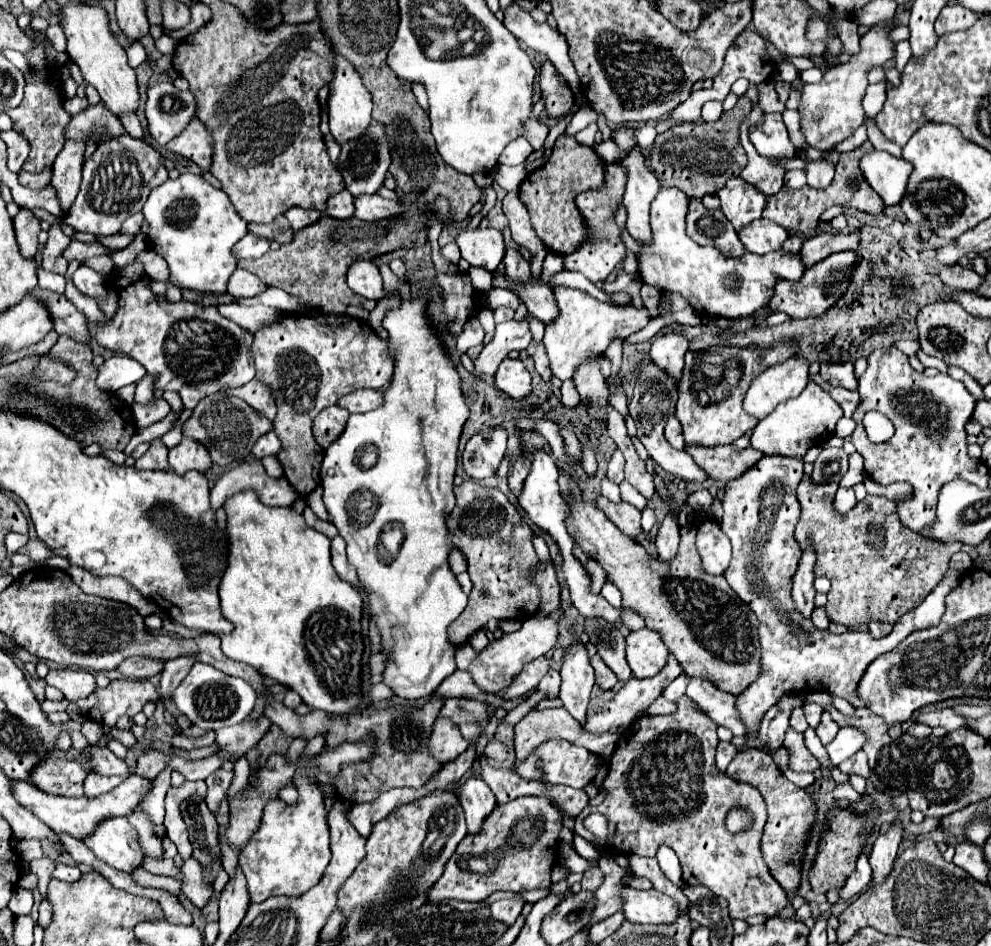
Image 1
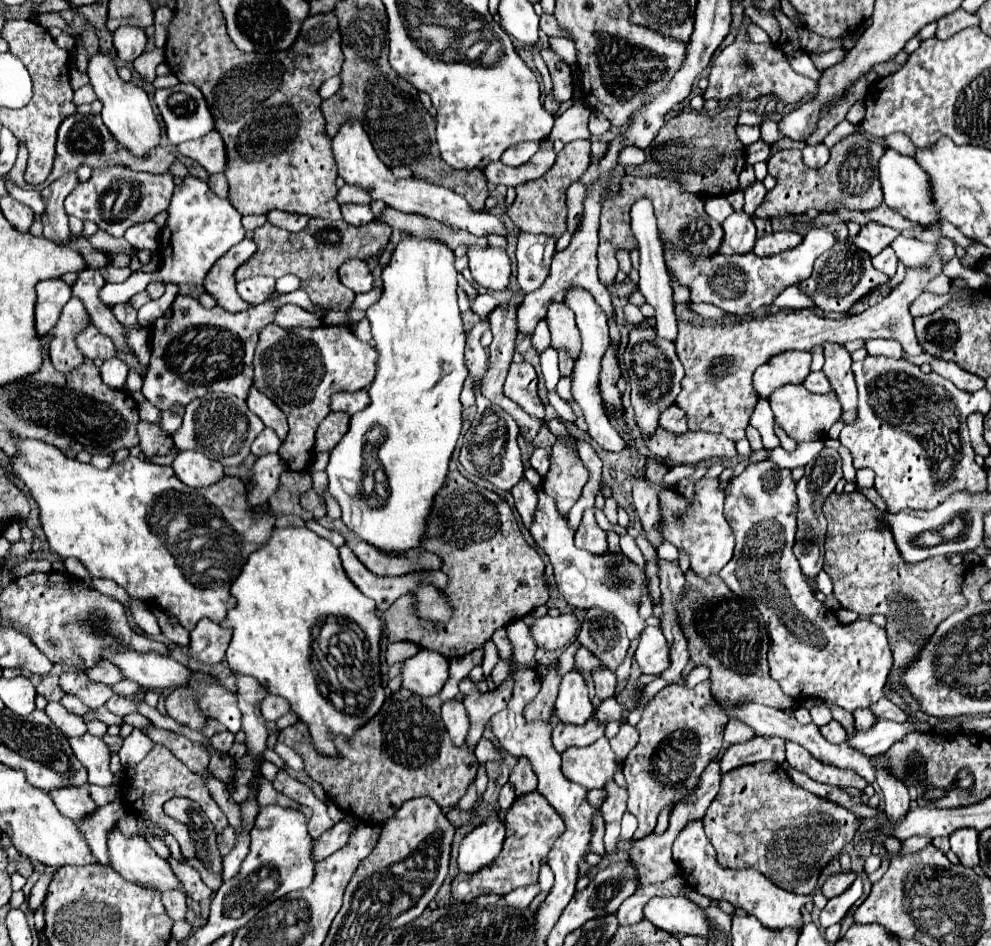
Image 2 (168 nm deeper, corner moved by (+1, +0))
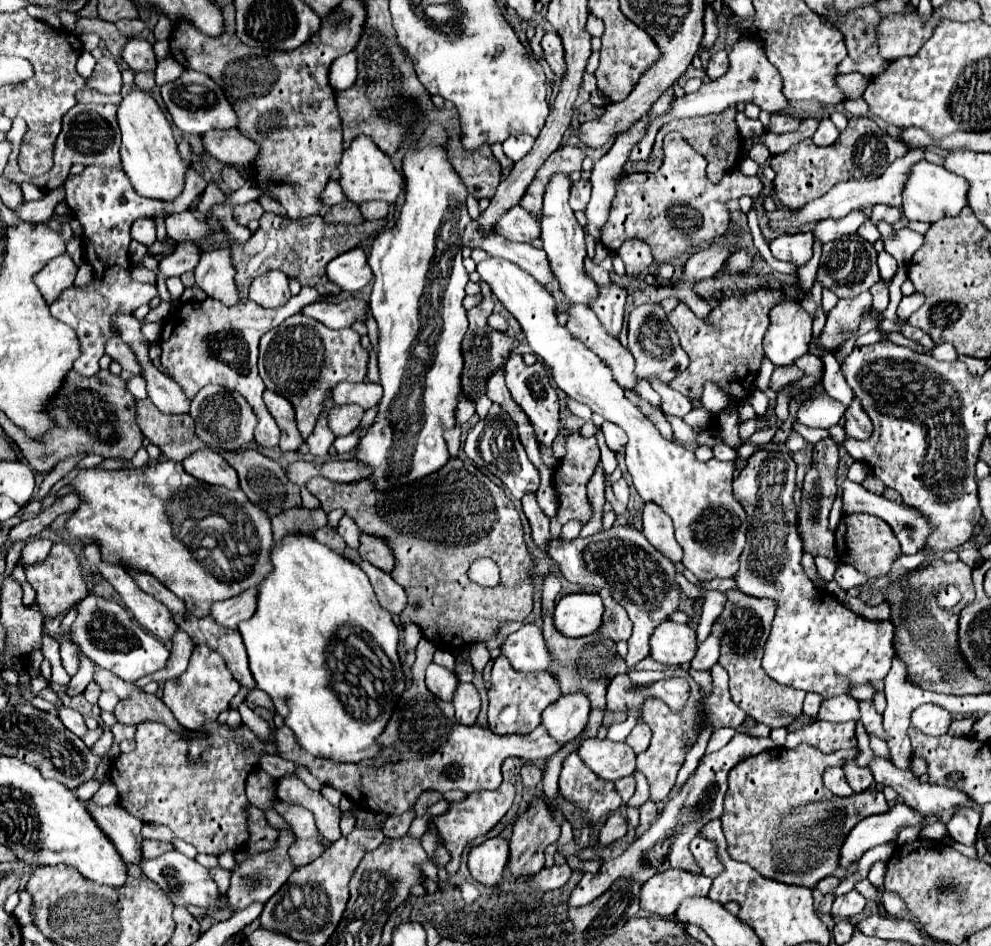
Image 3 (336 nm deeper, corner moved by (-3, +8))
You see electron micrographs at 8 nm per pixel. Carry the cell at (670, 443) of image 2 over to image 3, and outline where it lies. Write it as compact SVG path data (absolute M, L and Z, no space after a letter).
M626 390L626 398L628 398L632 404L636 404L636 406L640 408L640 412L642 412L642 414L644 414L644 416L646 416L646 418L660 430L660 434L662 434L666 440L674 440L672 426L670 426L666 414L664 414L660 408L654 408L650 402L638 398L638 394L634 394L632 390Z

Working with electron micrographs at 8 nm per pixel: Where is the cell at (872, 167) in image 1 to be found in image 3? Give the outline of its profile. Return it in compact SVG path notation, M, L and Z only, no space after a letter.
M920 160L912 164L908 178L902 186L902 206L904 216L908 220L916 222L928 222L934 224L936 220L942 220L946 216L958 216L958 212L966 206L966 180L962 176L956 176L954 172L948 172L946 168L932 164L928 160Z

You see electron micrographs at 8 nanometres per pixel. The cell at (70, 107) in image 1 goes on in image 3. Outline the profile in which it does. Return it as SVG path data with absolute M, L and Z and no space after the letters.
M104 56L90 78L86 78L86 86L102 92L102 94L118 94L122 90L122 76L116 60L112 56Z

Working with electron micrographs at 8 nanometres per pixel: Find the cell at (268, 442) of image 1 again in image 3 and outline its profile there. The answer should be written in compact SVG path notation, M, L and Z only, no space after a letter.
M304 286L296 296L292 296L286 304L278 308L262 308L254 304L252 300L246 300L236 306L224 306L222 302L214 298L206 298L202 302L186 302L170 310L166 316L166 322L162 326L162 338L160 348L162 356L160 362L166 370L166 376L172 378L188 400L196 396L200 388L206 384L220 384L224 388L236 390L248 398L248 402L254 406L254 412L258 416L258 426L254 432L254 440L258 446L276 448L280 440L280 428L270 416L270 412L262 404L262 392L264 384L258 376L256 360L258 360L258 342L262 334L266 334L270 328L276 328L282 320L288 316L300 312L302 306L310 302L328 302L328 304L340 304L342 300L354 298L352 292L340 292L336 296L322 296L312 286Z

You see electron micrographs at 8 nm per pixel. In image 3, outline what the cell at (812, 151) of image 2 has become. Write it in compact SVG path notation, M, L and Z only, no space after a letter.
M824 118L812 140L814 140L816 146L830 146L830 144L834 144L836 138L838 138L836 126L830 122L830 118Z

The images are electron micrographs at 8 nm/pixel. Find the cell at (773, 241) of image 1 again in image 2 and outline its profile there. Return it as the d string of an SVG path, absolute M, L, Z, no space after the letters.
M788 230L772 232L772 234L764 236L764 238L758 238L752 252L754 252L756 256L766 258L766 256L774 256L774 254L778 254L778 252L796 248L800 242L802 242L802 234L798 234L798 232L788 232Z

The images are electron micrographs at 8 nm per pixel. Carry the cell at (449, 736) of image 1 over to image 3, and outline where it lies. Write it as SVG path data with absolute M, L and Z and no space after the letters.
M458 684L452 704L456 708L456 720L464 726L476 724L476 716L480 712L480 696L474 684Z

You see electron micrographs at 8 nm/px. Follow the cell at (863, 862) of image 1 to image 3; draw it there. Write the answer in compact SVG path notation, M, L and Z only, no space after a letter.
M850 890L848 894L836 896L836 900L832 904L832 916L834 918L852 918L862 912L864 904L866 904L864 896L856 890Z

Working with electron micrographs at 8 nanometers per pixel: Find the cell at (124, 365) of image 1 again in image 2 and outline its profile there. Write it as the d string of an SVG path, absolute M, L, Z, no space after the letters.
M120 358L106 360L100 370L102 370L102 380L104 380L104 384L108 384L110 388L118 388L118 390L124 386L126 374L128 374L128 366L126 366Z

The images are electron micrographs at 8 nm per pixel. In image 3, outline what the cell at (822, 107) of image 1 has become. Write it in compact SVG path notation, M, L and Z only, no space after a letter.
M774 114L770 118L770 132L794 132L800 126L800 118L794 118L790 114Z

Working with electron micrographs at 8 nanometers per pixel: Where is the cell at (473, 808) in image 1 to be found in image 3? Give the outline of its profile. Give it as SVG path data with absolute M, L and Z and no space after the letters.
M494 836L478 846L472 846L468 854L468 868L472 878L488 888L494 888L502 880L506 862L508 862L508 840L502 836Z

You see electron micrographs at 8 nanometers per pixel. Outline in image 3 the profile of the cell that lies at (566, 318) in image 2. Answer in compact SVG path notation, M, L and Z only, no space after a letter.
M572 304L568 306L566 314L568 332L610 366L614 380L618 380L622 388L632 388L636 384L636 376L634 358L630 356L630 352L622 348L622 344L616 338L608 336L608 332L602 328L602 324L590 308Z

